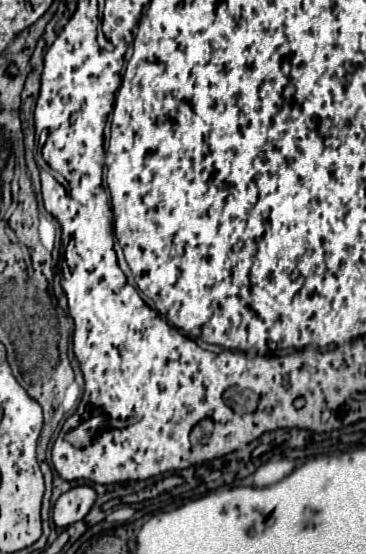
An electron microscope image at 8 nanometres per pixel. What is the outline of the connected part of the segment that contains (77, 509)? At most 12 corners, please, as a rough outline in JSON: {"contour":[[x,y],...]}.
{"contour":[[90,486],[64,492],[52,510],[56,526],[82,520],[96,500]]}

